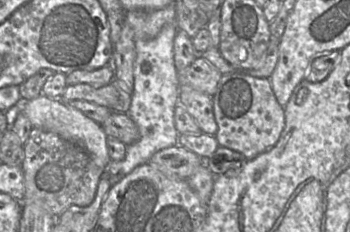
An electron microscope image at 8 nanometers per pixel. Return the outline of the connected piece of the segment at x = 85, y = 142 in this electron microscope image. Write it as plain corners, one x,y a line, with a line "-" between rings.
40,95
37,98
21,102
20,108
33,128
54,132
62,138
79,145
90,154
99,167
105,169
111,161
107,147
108,136
102,126
61,99
52,99

